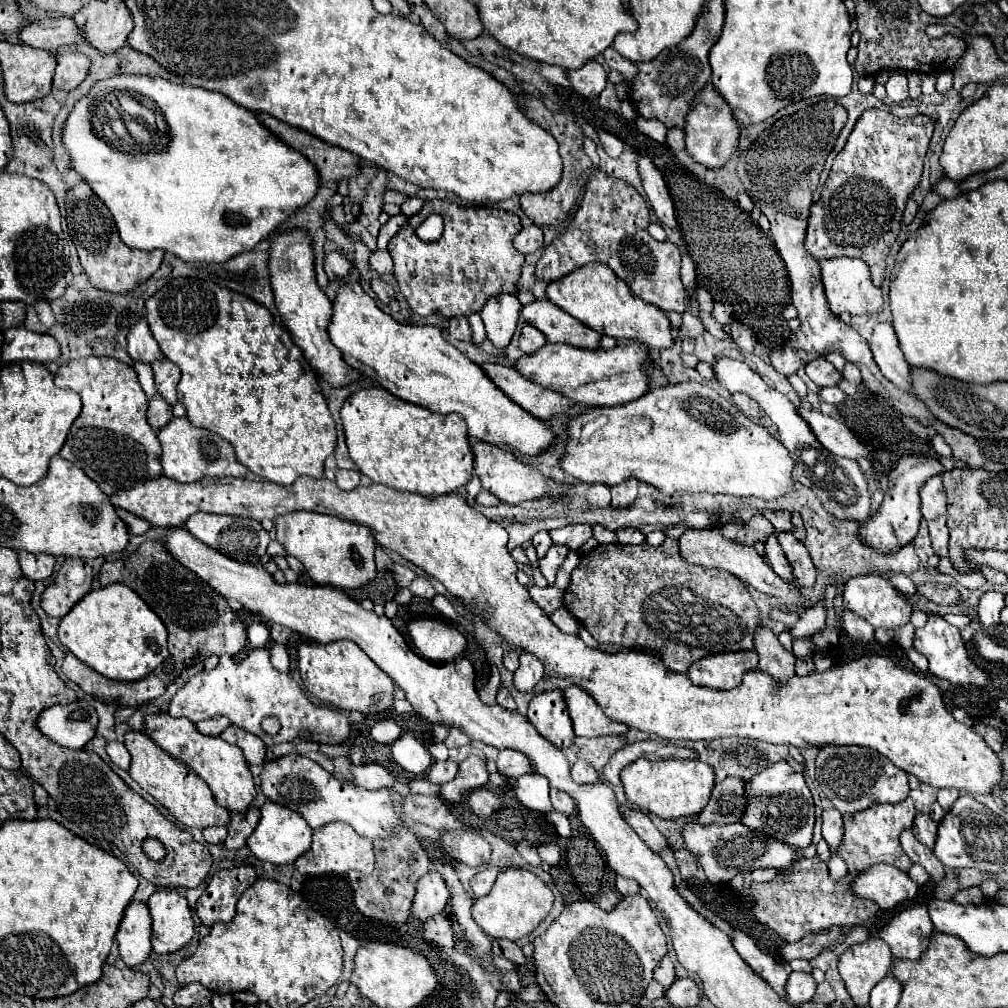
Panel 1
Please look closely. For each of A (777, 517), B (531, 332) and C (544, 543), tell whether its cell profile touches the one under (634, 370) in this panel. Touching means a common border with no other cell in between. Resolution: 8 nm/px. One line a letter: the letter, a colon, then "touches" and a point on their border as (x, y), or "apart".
A: apart
B: touches (536, 350)
C: apart

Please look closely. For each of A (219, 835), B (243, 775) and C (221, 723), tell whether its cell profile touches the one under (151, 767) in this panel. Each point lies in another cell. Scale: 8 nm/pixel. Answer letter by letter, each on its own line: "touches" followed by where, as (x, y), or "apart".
A: touches (215, 826)
B: touches (187, 769)
C: apart

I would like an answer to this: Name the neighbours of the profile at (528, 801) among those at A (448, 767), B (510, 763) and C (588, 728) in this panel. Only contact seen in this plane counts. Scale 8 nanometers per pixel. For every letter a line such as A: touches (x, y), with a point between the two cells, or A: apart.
A: apart
B: touches (519, 776)
C: apart

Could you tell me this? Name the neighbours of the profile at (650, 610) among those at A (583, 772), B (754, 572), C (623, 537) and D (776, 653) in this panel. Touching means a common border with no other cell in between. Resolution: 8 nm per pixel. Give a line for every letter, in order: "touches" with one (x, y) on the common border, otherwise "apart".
A: apart
B: touches (708, 568)
C: touches (629, 543)
D: touches (755, 636)

